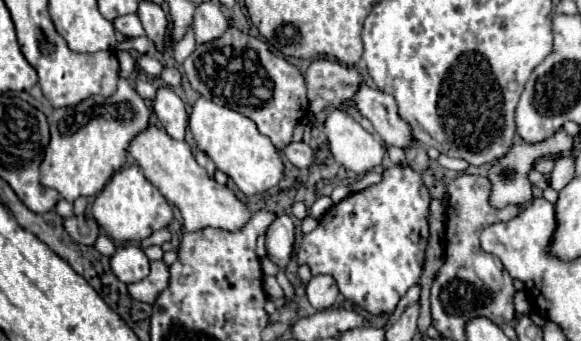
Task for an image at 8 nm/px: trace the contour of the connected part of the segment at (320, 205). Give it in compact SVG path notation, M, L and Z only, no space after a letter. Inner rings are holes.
M318 198L318 200L312 204L312 208L310 208L312 218L314 218L314 220L320 220L330 206L332 206L332 200L330 200L330 198Z

